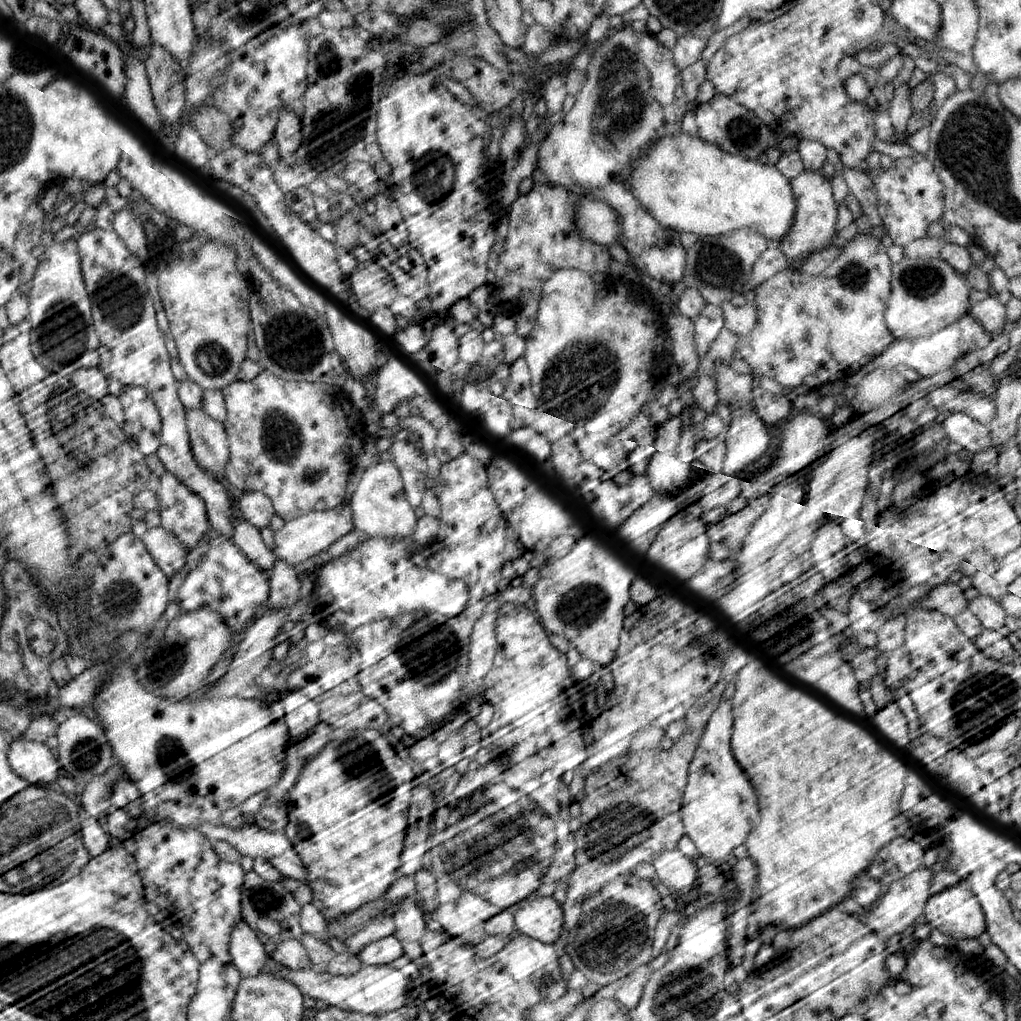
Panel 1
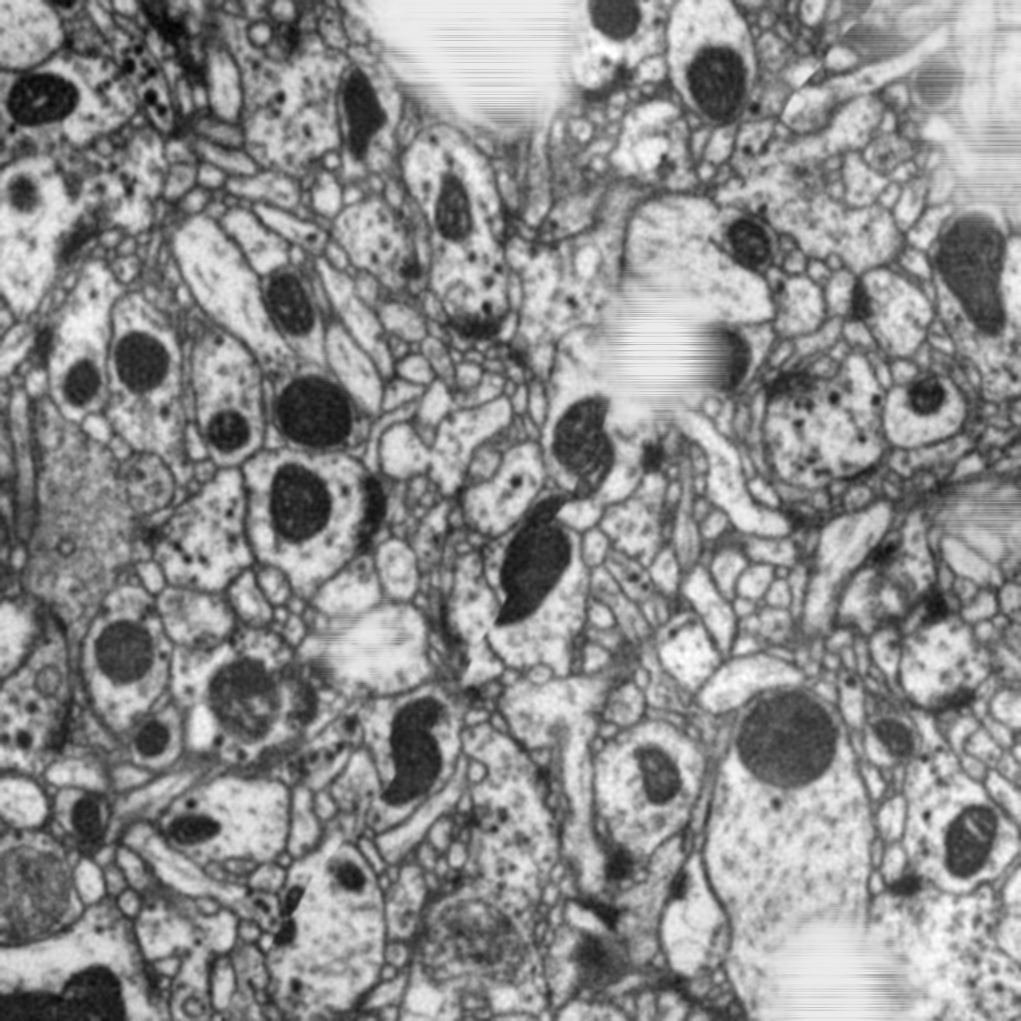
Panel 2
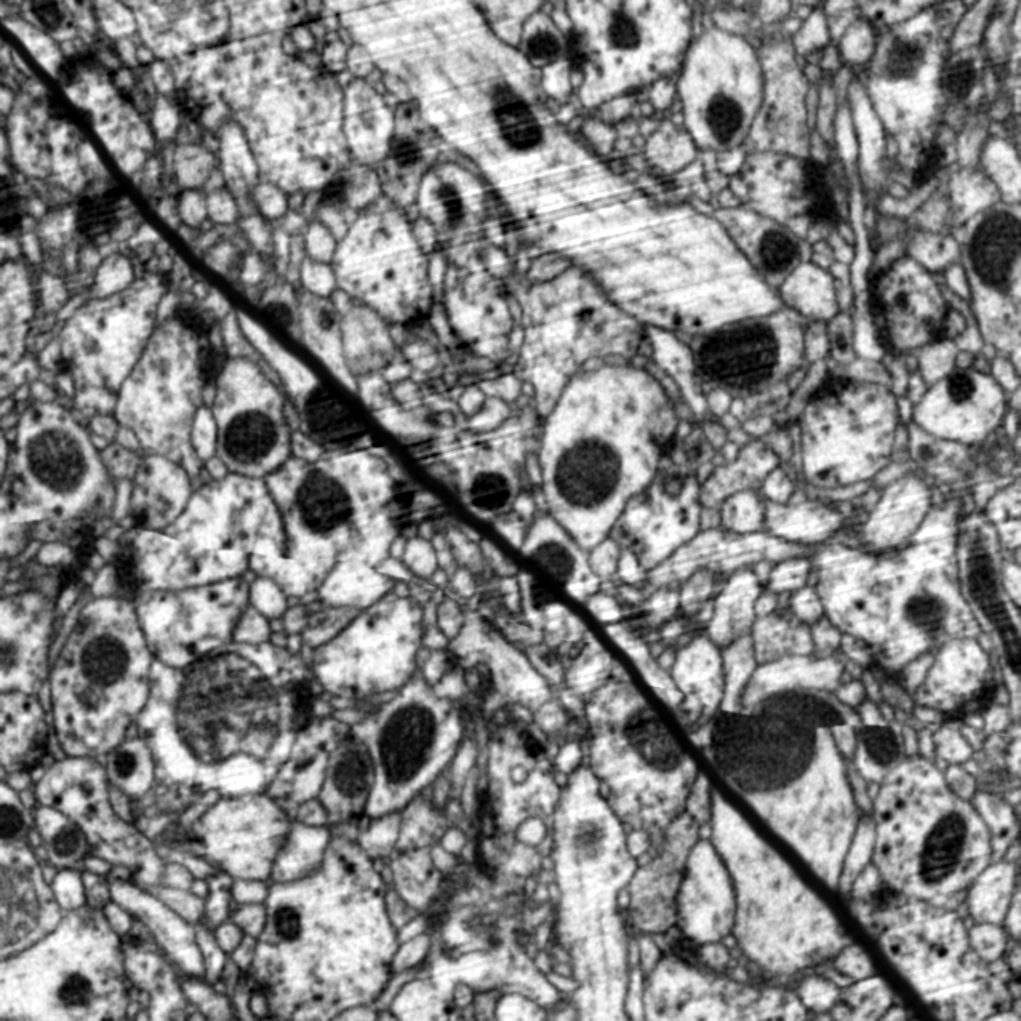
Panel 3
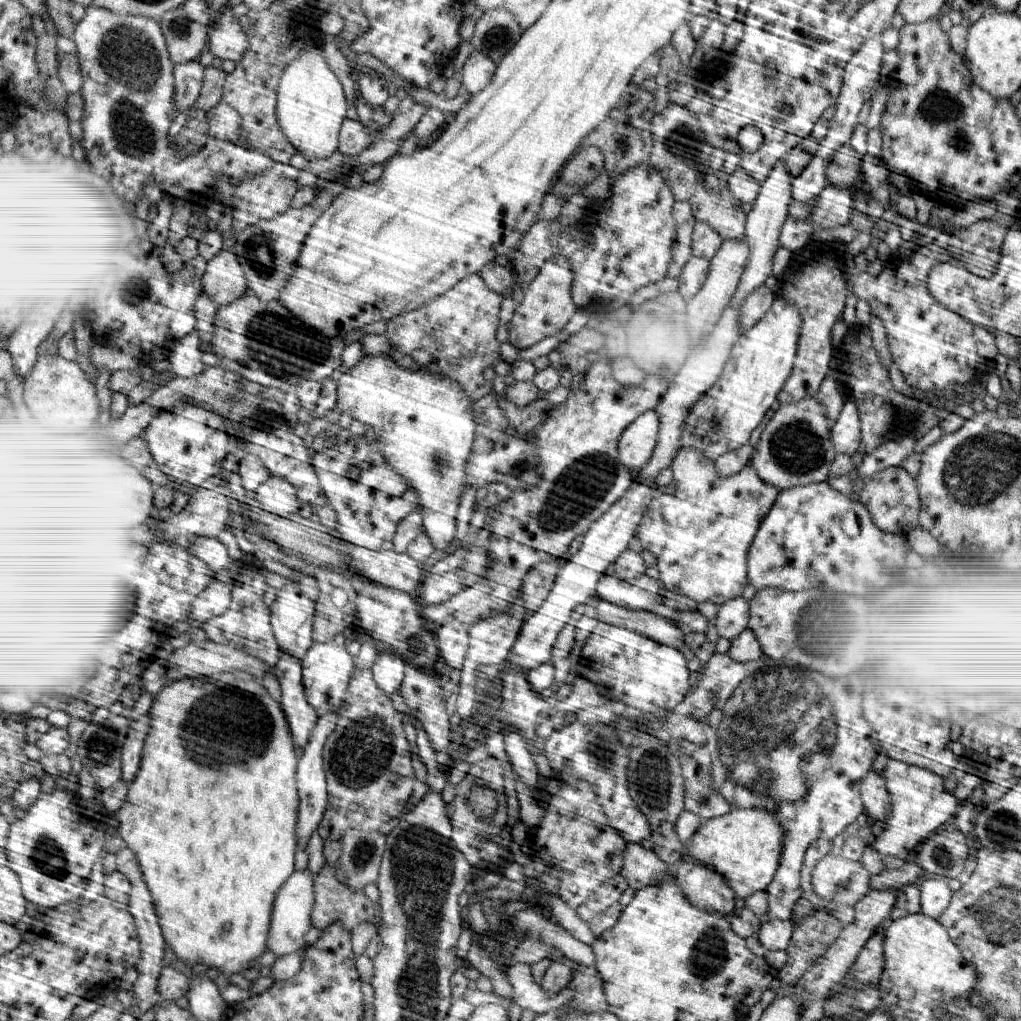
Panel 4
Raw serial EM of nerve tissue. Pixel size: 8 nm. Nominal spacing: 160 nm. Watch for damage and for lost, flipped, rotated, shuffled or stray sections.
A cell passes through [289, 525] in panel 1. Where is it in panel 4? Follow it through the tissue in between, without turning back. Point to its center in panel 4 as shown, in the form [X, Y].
[643, 594]

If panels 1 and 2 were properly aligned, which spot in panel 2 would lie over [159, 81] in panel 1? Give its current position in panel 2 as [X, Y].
[196, 95]

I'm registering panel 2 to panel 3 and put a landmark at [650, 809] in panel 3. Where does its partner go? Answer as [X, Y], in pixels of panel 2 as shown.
[648, 836]

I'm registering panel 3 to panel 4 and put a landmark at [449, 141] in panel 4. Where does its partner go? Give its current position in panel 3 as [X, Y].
[585, 148]

